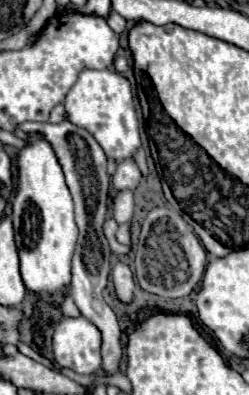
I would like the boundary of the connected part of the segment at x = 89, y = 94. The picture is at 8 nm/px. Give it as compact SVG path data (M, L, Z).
M84 70L68 92L64 106L68 120L88 130L106 152L106 158L114 160L116 164L134 158L136 150L141 146L141 138L138 136L138 120L130 82L122 74L114 70Z

